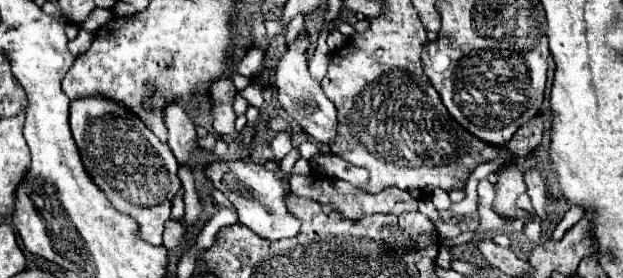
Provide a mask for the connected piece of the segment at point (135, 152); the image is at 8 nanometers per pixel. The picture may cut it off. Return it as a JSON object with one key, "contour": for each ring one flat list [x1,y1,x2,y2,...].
{"contour":[[76,100,70,104,70,128,92,182,106,194,118,212,138,222,138,236,162,246,164,222,170,218,172,200,182,188,178,162,136,116,130,116,110,100]]}

